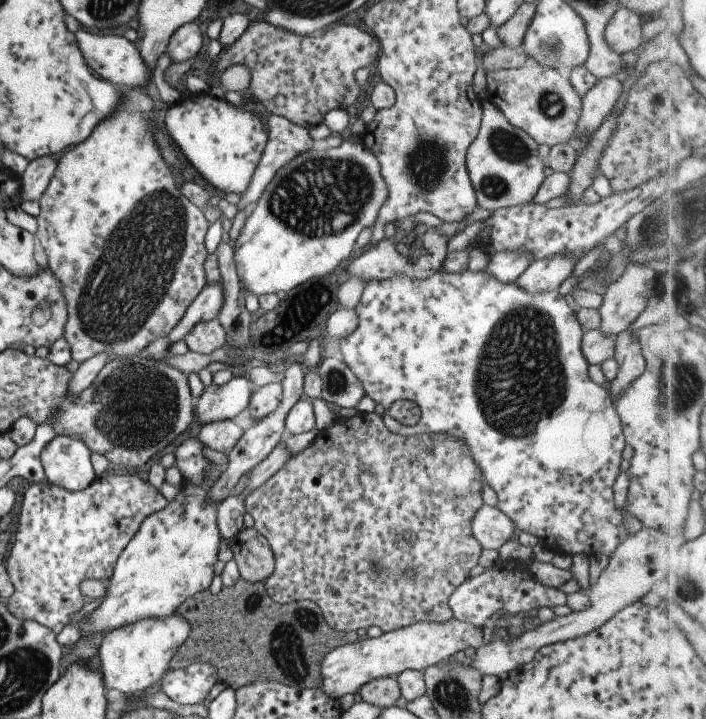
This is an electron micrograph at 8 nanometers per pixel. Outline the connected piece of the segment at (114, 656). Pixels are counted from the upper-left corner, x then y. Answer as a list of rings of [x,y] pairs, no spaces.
[[[178,612],[164,620],[148,618],[108,632],[98,645],[97,652],[106,690],[120,690],[128,695],[154,686],[167,672],[168,666],[173,666],[176,653],[189,636],[190,623]]]

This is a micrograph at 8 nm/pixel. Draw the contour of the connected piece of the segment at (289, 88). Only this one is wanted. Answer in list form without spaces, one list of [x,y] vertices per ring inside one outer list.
[[[254,20],[230,48],[222,50],[212,67],[221,74],[230,66],[248,66],[250,86],[245,93],[251,99],[296,126],[314,128],[328,112],[346,109],[358,100],[357,74],[374,64],[379,46],[375,39],[354,25],[338,23],[318,36],[300,36],[266,20]]]

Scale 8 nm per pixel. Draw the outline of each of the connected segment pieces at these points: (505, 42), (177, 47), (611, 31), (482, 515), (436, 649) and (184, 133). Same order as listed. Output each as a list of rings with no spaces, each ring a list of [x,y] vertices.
[[[523,1],[514,16],[510,20],[506,20],[506,24],[500,24],[500,28],[496,28],[496,34],[499,34],[502,46],[513,49],[522,44],[524,32],[530,26],[534,12],[536,12],[536,3]]]
[[[189,22],[178,28],[170,38],[167,53],[171,64],[193,60],[204,44],[202,30],[196,22]]]
[[[626,7],[617,9],[604,28],[604,46],[623,54],[631,54],[641,48],[642,24],[638,22],[638,15]]]
[[[484,506],[472,520],[474,538],[483,549],[498,550],[507,540],[516,537],[517,526],[497,506]]]
[[[452,618],[442,624],[416,622],[404,628],[396,628],[376,638],[361,637],[352,643],[338,646],[324,656],[320,664],[322,688],[330,698],[342,698],[346,694],[356,694],[360,687],[370,680],[396,677],[406,669],[425,671],[428,667],[453,659],[454,654],[472,651],[482,646],[483,630],[464,620]]]
[[[208,94],[200,96],[200,100],[195,102],[188,100],[188,104],[184,104],[182,98],[171,106],[166,110],[164,126],[202,179],[222,196],[231,193],[242,196],[248,192],[262,154],[268,146],[269,133],[264,129],[262,116],[251,109],[248,112],[248,108],[240,110],[240,106],[234,110],[229,103],[224,104],[222,98],[216,100]]]

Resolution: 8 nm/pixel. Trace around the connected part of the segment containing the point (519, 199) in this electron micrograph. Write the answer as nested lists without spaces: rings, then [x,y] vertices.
[[[484,98],[481,105],[480,130],[466,152],[466,168],[475,190],[478,208],[496,212],[516,204],[530,203],[547,177],[544,174],[546,161],[538,153],[539,144],[527,132],[510,124],[488,98]]]

